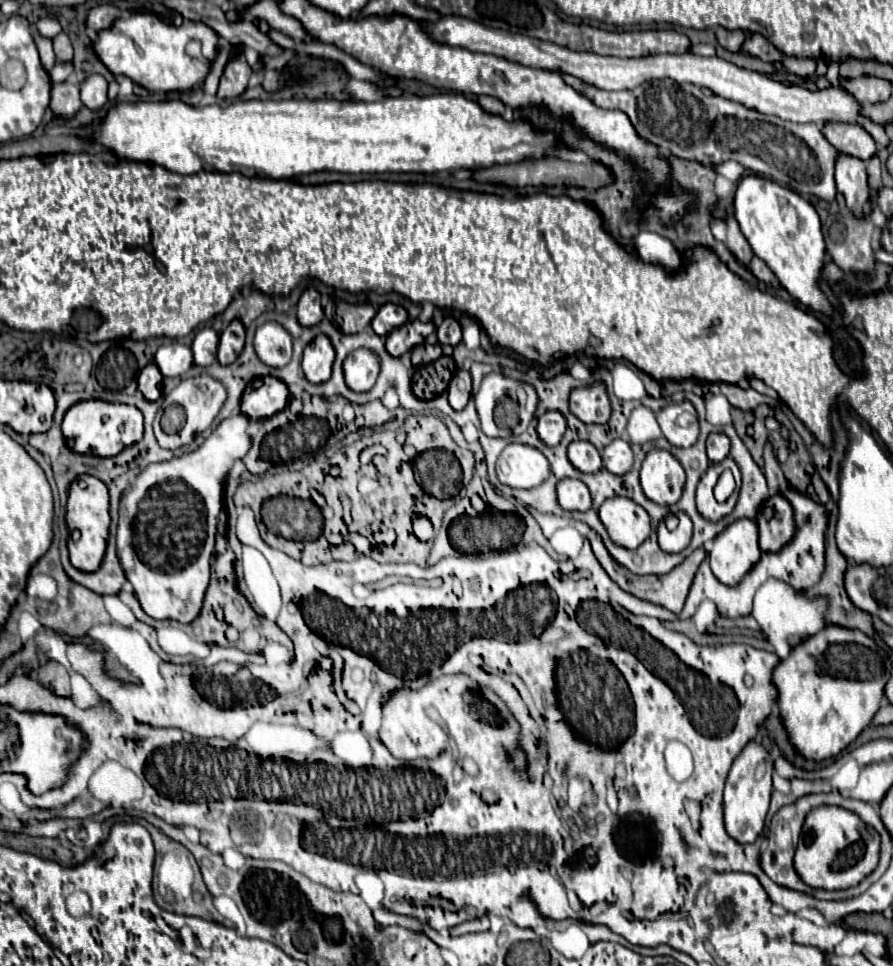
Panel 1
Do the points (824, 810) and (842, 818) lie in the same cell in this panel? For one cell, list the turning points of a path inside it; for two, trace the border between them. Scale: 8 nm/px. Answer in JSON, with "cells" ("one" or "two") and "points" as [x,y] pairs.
{"cells":"one","points":[[833,812]]}

